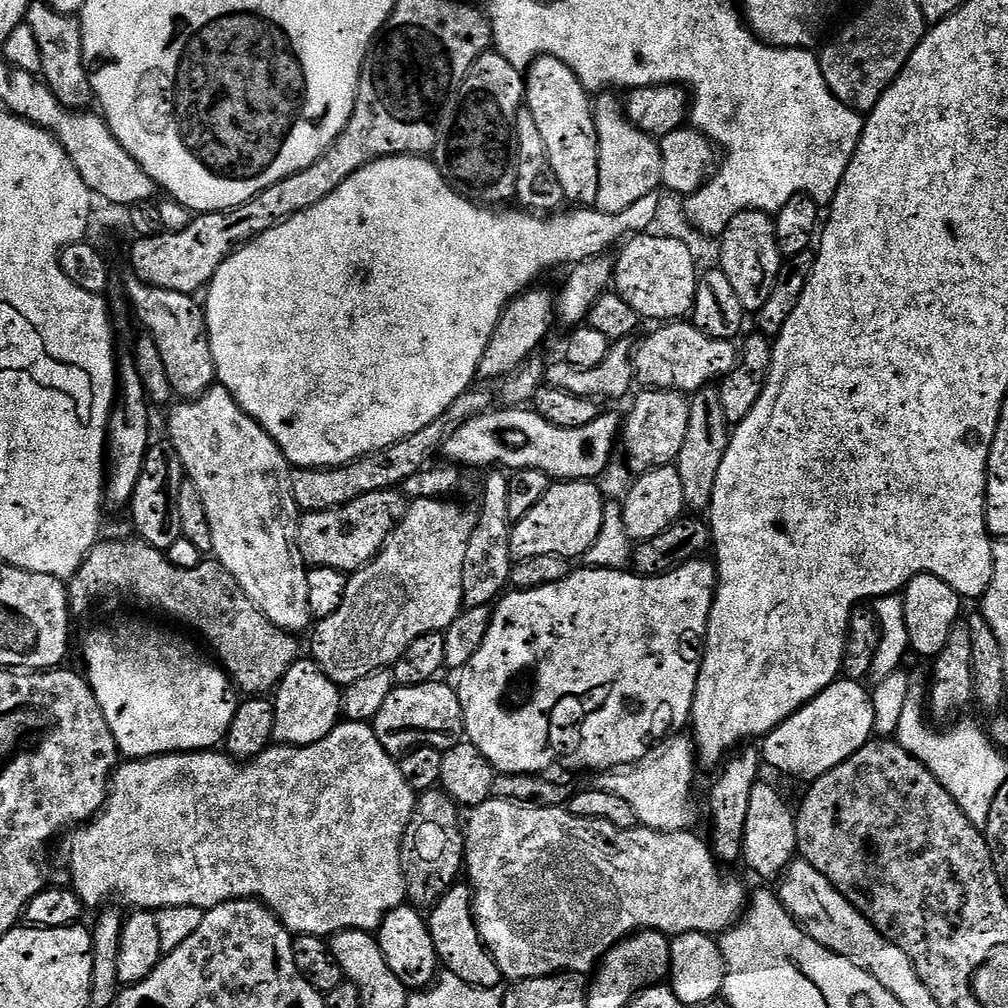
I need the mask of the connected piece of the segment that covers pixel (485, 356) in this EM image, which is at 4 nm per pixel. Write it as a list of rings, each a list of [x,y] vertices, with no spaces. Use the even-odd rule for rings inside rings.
[[[533,286],[514,297],[510,303],[504,308],[504,313],[500,315],[498,326],[494,330],[494,334],[490,338],[490,342],[486,346],[486,350],[482,354],[482,362],[478,362],[477,377],[484,380],[500,380],[503,376],[511,377],[527,360],[531,360],[537,355],[540,343],[548,336],[552,324],[556,320],[556,298],[557,293],[552,292],[548,288],[540,288],[541,286]]]

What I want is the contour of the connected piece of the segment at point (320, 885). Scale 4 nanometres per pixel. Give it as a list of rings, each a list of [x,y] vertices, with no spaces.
[[[341,722],[329,736],[322,738],[322,742],[314,742],[305,748],[269,746],[262,755],[247,762],[237,762],[220,750],[170,752],[167,756],[150,756],[147,760],[128,760],[117,767],[112,777],[108,801],[99,816],[75,829],[67,837],[68,872],[72,875],[70,887],[89,909],[99,909],[108,902],[103,900],[108,900],[111,896],[121,896],[126,903],[133,904],[131,907],[136,910],[178,906],[194,906],[207,910],[217,908],[228,900],[255,898],[267,906],[293,934],[331,938],[346,930],[375,933],[386,914],[401,907],[406,900],[400,847],[408,820],[416,809],[416,798],[417,793],[413,792],[406,778],[402,778],[402,770],[393,753],[385,750],[378,742],[371,723]]]

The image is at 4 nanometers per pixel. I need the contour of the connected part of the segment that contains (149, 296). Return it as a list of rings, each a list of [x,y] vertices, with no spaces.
[[[129,275],[127,279],[124,288],[128,291],[132,308],[144,327],[141,329],[154,338],[158,351],[162,353],[162,362],[166,365],[166,378],[170,378],[173,393],[185,401],[204,396],[208,389],[217,383],[217,378],[203,308],[194,302],[189,293],[162,290],[158,286],[142,282],[134,275]]]

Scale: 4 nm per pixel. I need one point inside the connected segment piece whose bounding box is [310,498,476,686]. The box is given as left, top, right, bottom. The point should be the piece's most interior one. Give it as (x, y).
(413, 586)

